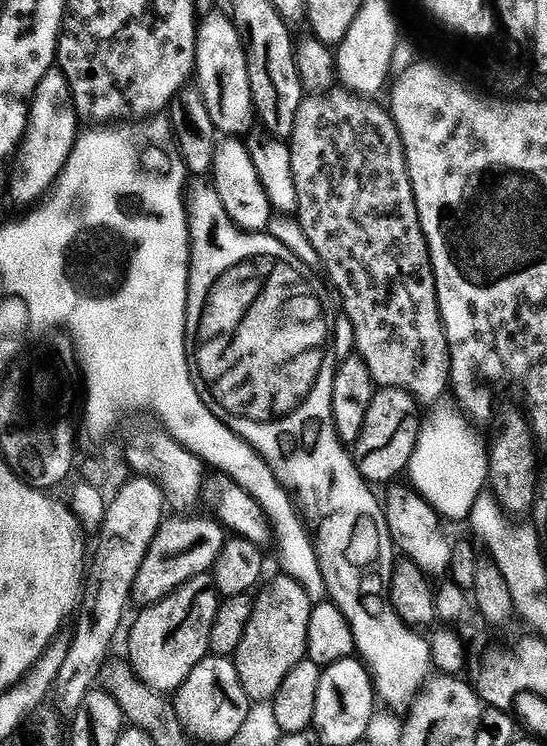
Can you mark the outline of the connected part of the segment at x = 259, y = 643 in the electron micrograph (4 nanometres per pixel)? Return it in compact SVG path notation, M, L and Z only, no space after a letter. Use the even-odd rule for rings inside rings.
M279 575L259 589L260 597L255 597L246 634L242 634L242 642L234 657L238 678L242 678L242 690L246 690L253 702L271 701L282 682L286 682L286 674L308 655L308 631L314 601L293 576Z

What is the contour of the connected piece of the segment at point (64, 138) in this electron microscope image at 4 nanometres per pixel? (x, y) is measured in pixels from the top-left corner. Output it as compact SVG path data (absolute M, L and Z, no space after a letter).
M58 70L47 72L38 82L28 109L28 128L24 132L24 139L20 141L11 165L10 193L16 204L32 206L46 196L59 179L60 173L67 164L78 137L76 130L78 117L74 98L66 78Z

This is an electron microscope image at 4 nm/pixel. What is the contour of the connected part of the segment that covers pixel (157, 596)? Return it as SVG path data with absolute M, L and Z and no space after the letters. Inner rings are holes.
M200 516L165 519L154 542L150 542L150 550L142 562L142 570L138 570L134 596L137 601L141 600L141 605L156 604L174 589L182 587L187 580L211 573L215 569L216 560L226 543L226 529L222 523L212 520L203 520Z

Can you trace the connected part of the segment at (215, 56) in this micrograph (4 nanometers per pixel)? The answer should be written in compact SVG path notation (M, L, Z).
M214 12L199 25L194 74L202 92L204 110L209 114L215 131L226 138L249 135L256 124L256 100L250 90L246 47L236 25L227 15L224 17L220 12Z

